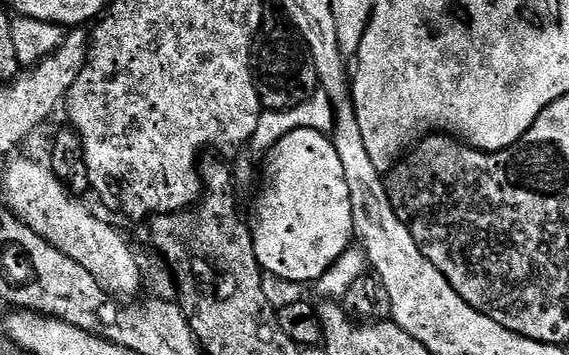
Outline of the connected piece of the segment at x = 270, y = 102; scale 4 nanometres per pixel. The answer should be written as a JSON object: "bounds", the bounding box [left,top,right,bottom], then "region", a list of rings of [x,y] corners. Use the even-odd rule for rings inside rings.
{"bounds":[253,18,319,111],"region":[[[266,18],[253,37],[253,84],[261,98],[261,105],[267,111],[286,111],[303,105],[319,90],[317,74],[309,47],[301,35],[284,18]]]}

